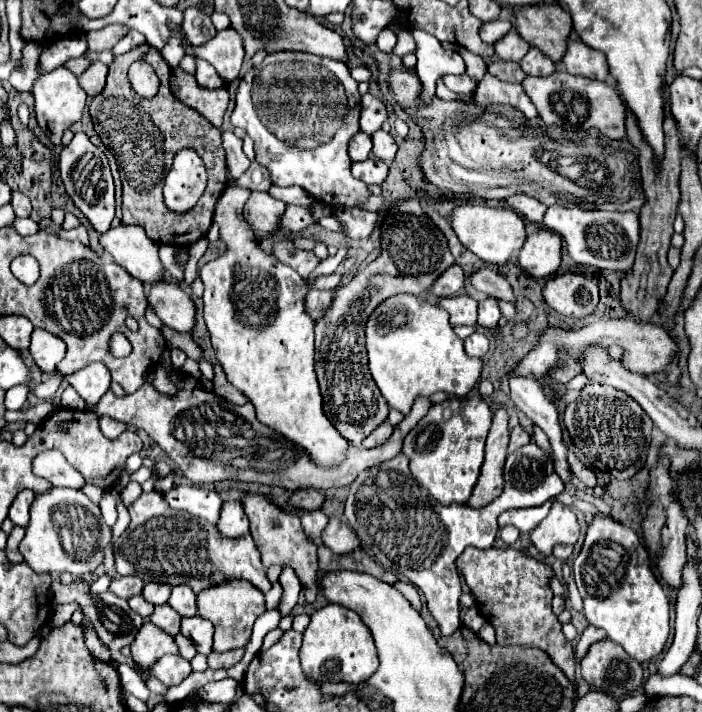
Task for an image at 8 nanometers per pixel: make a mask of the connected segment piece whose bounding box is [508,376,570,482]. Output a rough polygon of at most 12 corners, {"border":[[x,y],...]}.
{"border":[[510,376],[510,398],[550,438],[556,472],[570,482],[556,406],[532,378]]}

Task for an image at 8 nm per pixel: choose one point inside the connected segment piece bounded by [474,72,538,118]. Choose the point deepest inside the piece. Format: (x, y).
(491, 90)

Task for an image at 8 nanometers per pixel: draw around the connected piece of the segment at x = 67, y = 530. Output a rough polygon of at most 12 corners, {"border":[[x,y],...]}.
{"border":[[80,490],[30,506],[20,552],[36,572],[84,578],[112,530]]}

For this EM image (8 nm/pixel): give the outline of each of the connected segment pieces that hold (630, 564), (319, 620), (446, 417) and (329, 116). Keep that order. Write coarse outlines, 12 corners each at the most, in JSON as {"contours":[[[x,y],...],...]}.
{"contours":[[[598,514],[574,562],[586,620],[634,660],[668,640],[636,532]],[[356,612],[312,614],[300,660],[318,684],[366,682],[380,664]],[[482,396],[434,404],[402,452],[438,500],[466,504],[492,412]],[[274,52],[238,80],[234,128],[272,184],[328,206],[350,174],[358,84],[344,62]]]}

